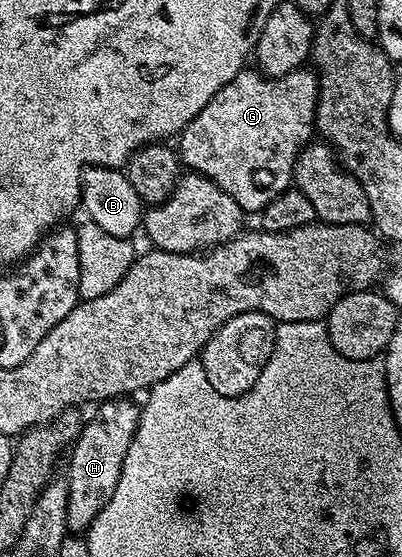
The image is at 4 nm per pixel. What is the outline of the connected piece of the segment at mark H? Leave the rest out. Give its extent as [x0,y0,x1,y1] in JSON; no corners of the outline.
[66,397,141,533]

